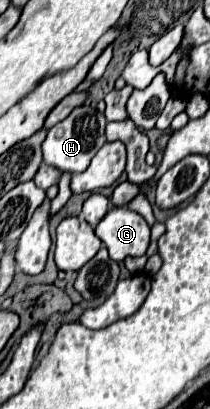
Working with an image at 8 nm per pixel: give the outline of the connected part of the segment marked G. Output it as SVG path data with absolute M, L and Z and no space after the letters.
M111 206L95 226L95 234L115 262L123 262L125 256L143 256L149 246L149 224L127 206Z

